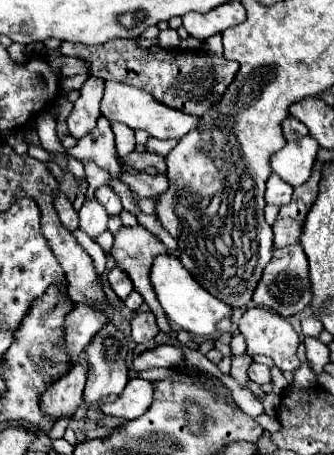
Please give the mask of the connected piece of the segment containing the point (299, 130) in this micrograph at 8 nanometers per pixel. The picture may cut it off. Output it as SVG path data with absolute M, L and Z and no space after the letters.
M286 117L286 119L282 121L282 131L284 131L284 137L286 137L288 141L294 141L294 139L300 139L300 137L308 135L306 125L298 123L294 117Z

